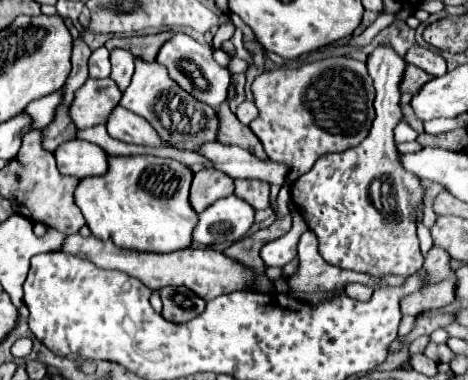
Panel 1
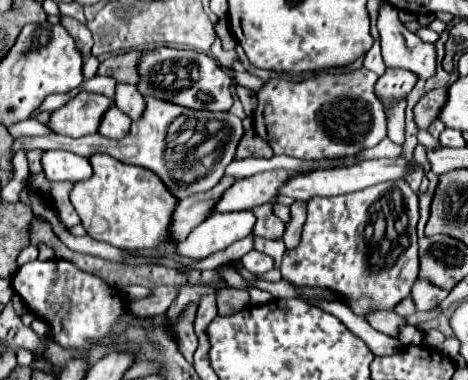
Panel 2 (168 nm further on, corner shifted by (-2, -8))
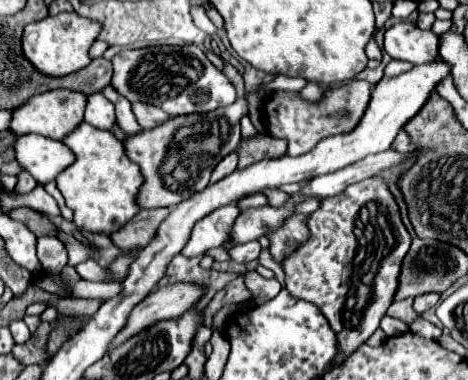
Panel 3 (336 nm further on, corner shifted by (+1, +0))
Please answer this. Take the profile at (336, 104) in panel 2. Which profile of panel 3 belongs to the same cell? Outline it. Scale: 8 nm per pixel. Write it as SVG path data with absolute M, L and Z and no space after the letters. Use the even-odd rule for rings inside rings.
M349 80L337 88L325 90L323 98L317 102L303 100L299 92L275 92L273 98L265 100L265 132L273 138L287 140L287 154L299 156L309 152L319 140L333 134L347 134L359 124L367 104L371 100L371 84L365 80ZM285 96L285 98L283 98ZM285 100L285 102L283 102Z

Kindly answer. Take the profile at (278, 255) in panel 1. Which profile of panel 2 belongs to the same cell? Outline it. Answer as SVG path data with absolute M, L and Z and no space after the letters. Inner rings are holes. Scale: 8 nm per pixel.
M256 250L244 254L240 258L240 262L242 262L242 266L246 270L250 270L256 276L260 276L260 274L264 274L264 272L268 272L268 270L274 268L274 260L270 256L266 256L266 254L262 254L262 252L256 252Z

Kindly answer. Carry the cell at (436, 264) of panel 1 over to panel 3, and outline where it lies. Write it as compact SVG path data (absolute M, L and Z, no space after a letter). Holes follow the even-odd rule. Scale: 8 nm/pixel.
M437 292L421 294L421 296L417 296L417 298L415 298L413 308L415 308L415 312L417 312L417 314L423 314L423 312L425 312L425 310L429 310L431 306L435 306L435 304L439 302L439 298L441 298L441 294L437 294Z

